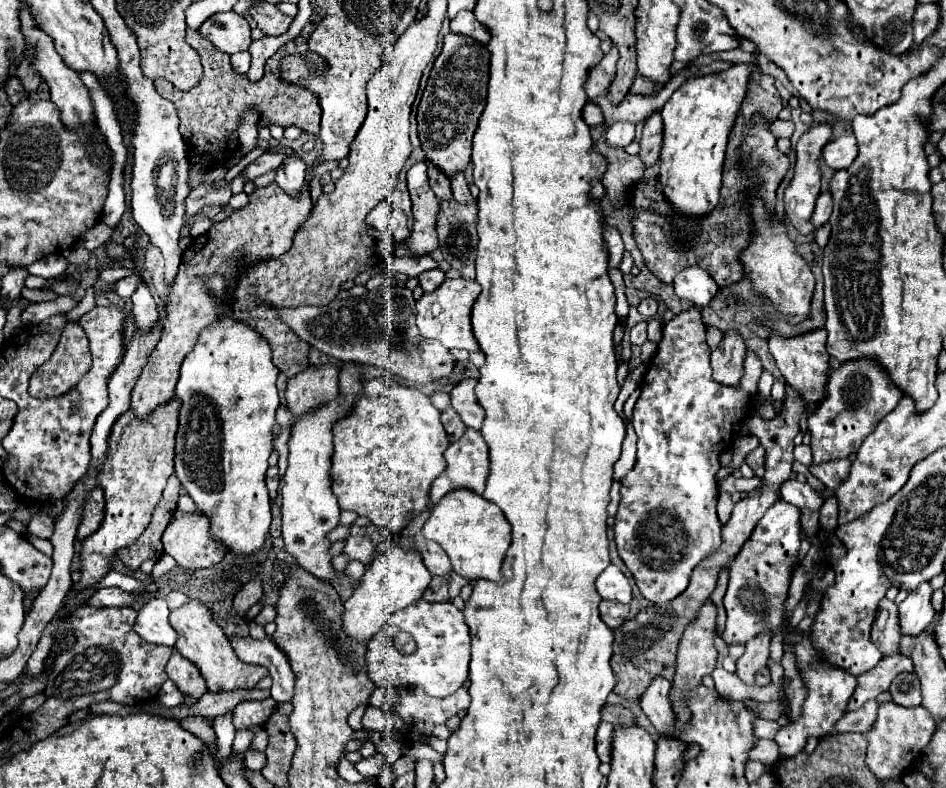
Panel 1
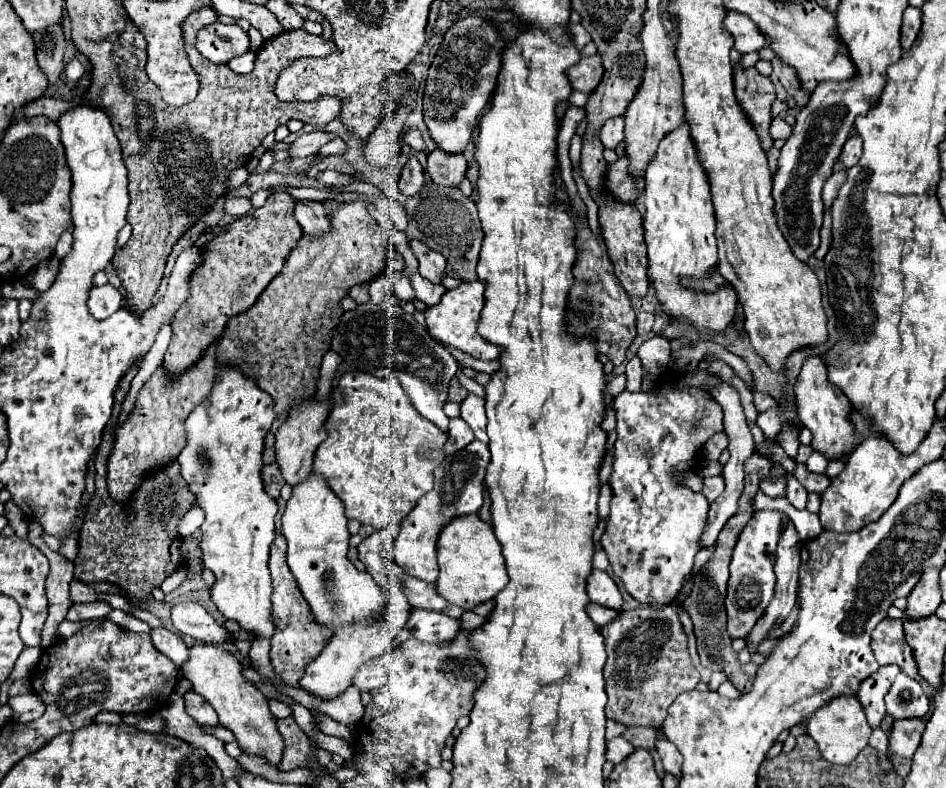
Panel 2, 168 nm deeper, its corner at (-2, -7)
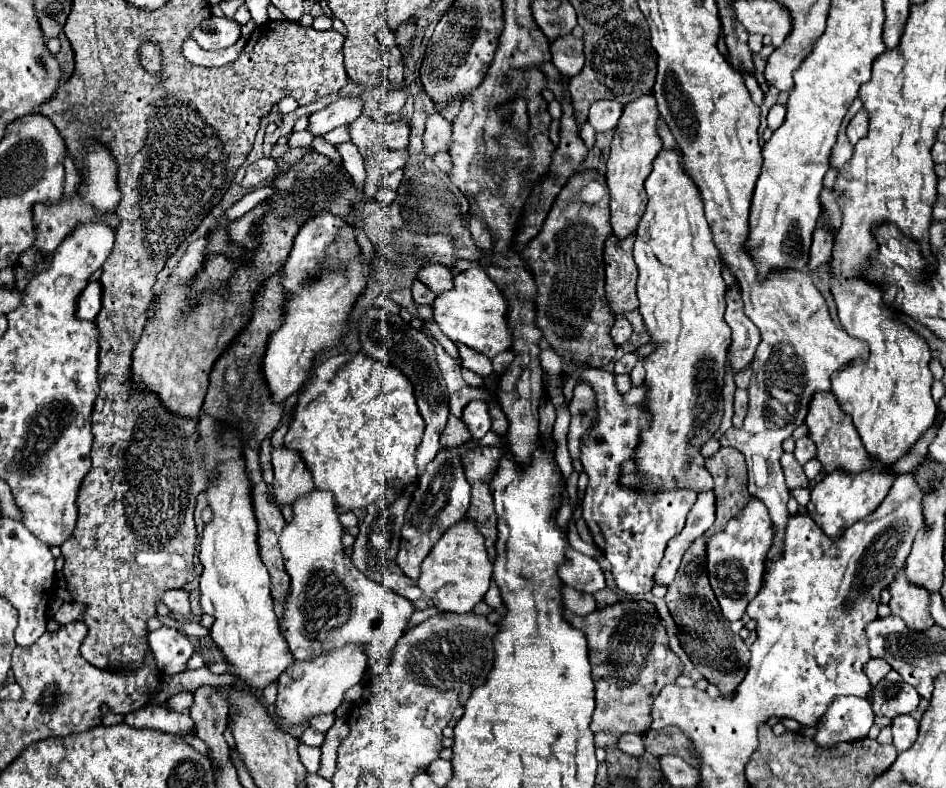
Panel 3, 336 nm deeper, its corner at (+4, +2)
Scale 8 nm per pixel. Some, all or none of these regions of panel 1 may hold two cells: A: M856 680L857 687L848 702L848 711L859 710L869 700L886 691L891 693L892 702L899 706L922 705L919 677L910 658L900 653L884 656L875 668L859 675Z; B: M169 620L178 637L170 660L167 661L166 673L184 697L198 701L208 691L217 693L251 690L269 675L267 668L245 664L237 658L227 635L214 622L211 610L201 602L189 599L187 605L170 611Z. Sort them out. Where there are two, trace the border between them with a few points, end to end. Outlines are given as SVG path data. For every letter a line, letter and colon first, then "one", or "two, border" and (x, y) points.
A: two, border (914, 671), (899, 673), (890, 682), (888, 691)
B: two, border (175, 648), (179, 654), (198, 670), (208, 690)

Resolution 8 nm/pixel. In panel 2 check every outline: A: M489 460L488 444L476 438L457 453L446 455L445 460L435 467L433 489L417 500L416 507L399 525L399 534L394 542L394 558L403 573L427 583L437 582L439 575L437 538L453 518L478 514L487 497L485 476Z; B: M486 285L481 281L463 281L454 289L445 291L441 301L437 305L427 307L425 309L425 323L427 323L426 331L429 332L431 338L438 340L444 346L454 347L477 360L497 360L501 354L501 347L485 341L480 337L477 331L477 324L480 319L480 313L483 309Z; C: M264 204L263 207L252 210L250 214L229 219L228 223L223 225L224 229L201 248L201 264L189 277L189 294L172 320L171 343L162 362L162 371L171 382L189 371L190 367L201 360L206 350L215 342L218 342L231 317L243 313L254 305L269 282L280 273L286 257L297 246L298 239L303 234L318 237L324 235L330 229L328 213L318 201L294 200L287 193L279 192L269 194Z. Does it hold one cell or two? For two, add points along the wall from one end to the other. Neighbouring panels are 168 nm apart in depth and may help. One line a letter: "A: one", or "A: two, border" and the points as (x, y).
A: one
B: one
C: two, border (294, 200), (292, 212), (303, 233)

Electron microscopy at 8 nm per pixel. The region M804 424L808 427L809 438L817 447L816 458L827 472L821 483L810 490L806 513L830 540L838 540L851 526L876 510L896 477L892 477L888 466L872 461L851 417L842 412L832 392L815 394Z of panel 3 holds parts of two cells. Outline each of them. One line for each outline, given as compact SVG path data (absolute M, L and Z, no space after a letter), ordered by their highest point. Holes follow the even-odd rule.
M832 392L815 394L809 405L804 423L808 427L808 436L817 447L817 457L826 474L840 471L845 474L860 474L872 468L872 459L863 446L863 441L857 433L849 415L842 412Z
M872 461L870 470L860 474L845 474L840 471L826 474L821 483L817 483L810 490L806 513L830 540L838 540L851 526L876 510L887 496L895 479L896 477L892 477L890 474L888 466L883 466L876 461Z

